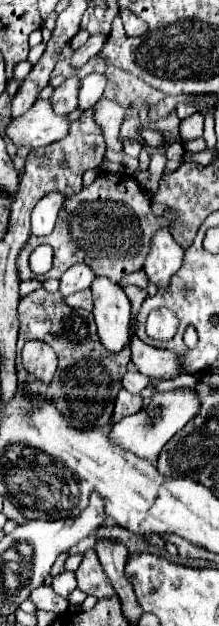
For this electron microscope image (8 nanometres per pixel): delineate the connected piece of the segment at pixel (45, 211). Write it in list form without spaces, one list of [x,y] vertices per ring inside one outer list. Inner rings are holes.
[[[50,193],[36,203],[32,211],[32,235],[42,237],[52,233],[58,211],[62,209],[62,201],[64,201],[62,193]]]

